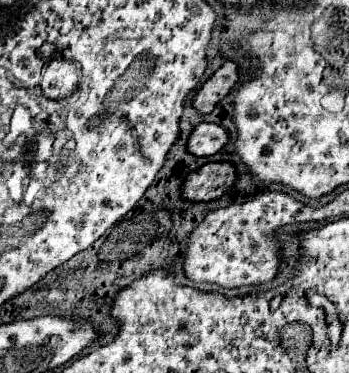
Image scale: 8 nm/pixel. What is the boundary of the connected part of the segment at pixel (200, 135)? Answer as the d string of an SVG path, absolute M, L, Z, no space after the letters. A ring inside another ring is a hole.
M201 123L195 127L195 131L189 137L187 151L205 157L205 155L215 155L219 153L229 141L229 131L217 123Z

